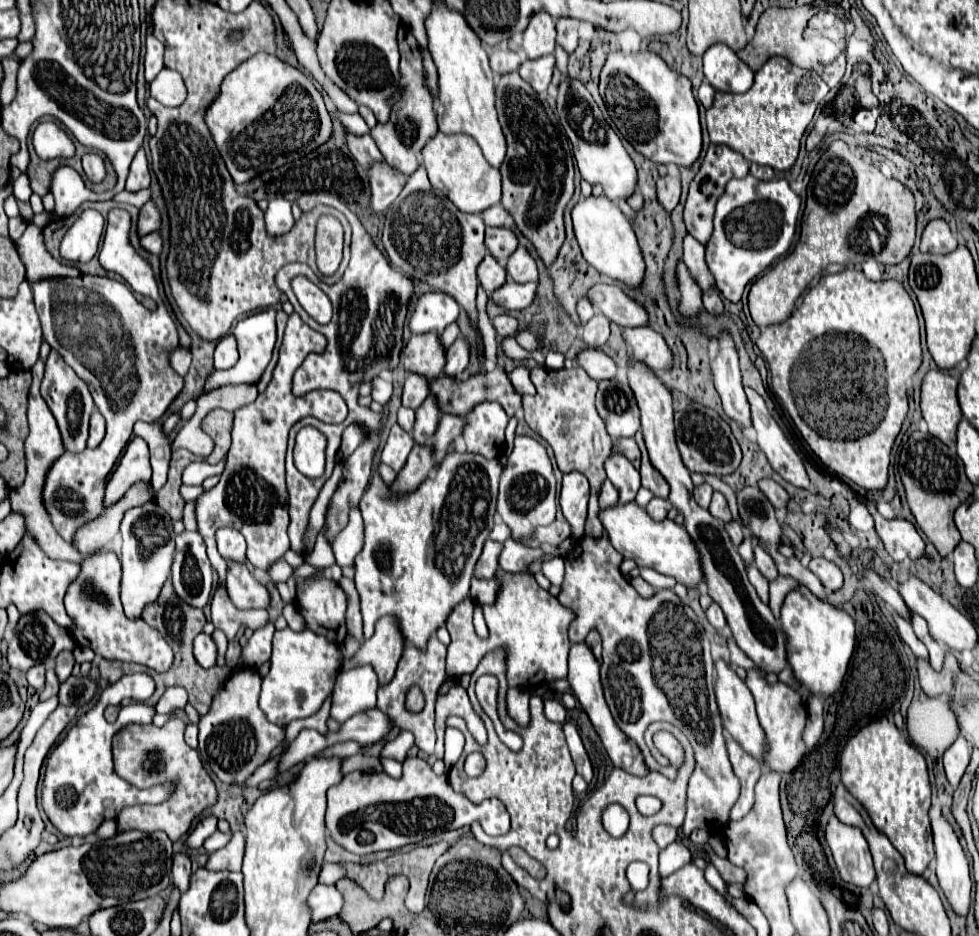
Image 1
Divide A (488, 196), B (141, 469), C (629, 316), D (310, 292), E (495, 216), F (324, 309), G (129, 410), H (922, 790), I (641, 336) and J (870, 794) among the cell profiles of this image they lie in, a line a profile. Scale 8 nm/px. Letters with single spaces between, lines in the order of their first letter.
A
B
C
D F
E
G
H J
I

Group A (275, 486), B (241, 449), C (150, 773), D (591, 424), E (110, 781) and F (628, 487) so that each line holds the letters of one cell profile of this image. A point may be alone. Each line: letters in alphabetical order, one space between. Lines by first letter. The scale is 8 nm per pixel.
A B
C
D
E
F

